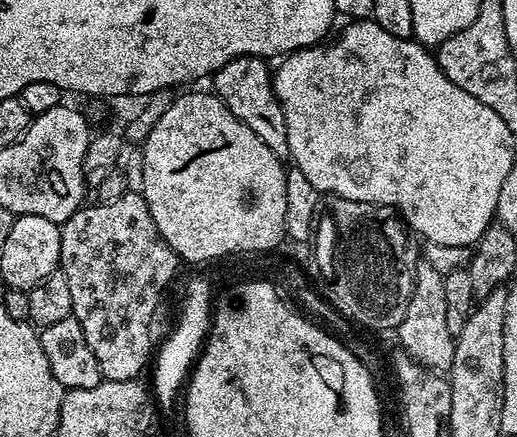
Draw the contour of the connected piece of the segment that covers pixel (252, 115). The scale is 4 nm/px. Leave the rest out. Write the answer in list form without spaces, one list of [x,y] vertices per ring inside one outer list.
[[[254,56],[230,60],[211,75],[211,89],[224,101],[226,108],[230,108],[230,112],[234,112],[234,116],[238,116],[238,120],[242,120],[242,124],[246,124],[246,128],[250,128],[250,132],[254,132],[254,136],[258,136],[258,140],[262,140],[262,144],[274,152],[276,158],[284,160],[289,157],[286,116],[282,116],[280,102],[272,87],[273,71],[270,66],[268,70],[268,66],[265,59]]]

